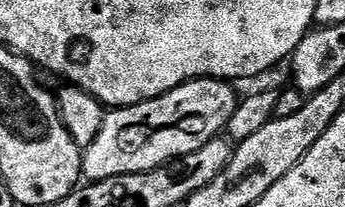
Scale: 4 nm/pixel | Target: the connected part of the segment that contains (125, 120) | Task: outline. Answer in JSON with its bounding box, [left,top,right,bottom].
[82,80,240,181]

